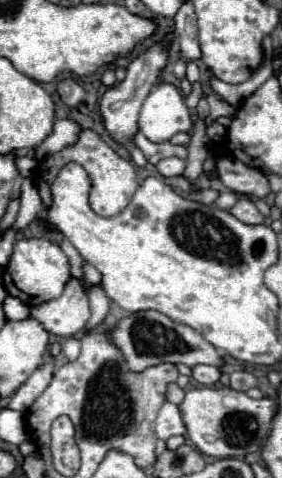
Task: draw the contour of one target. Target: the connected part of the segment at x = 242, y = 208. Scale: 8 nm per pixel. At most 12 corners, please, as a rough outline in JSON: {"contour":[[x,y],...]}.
{"contour":[[249,198],[229,210],[243,224],[263,224],[265,216]]}

